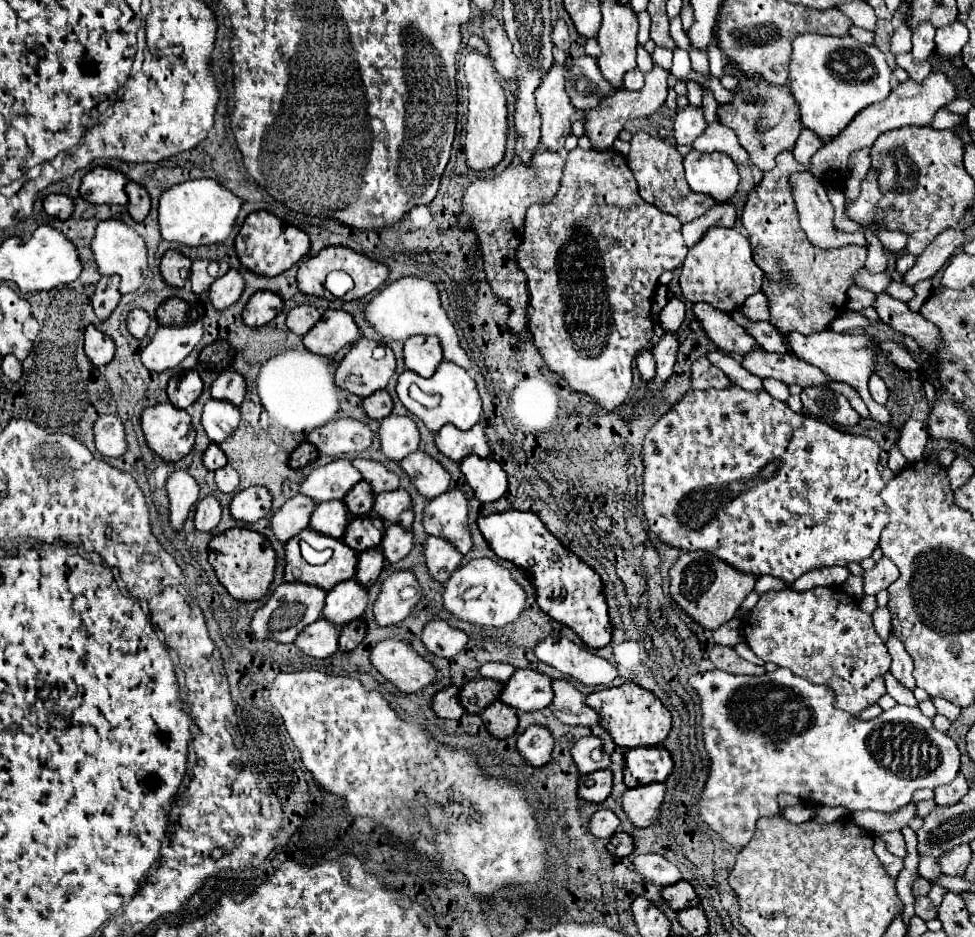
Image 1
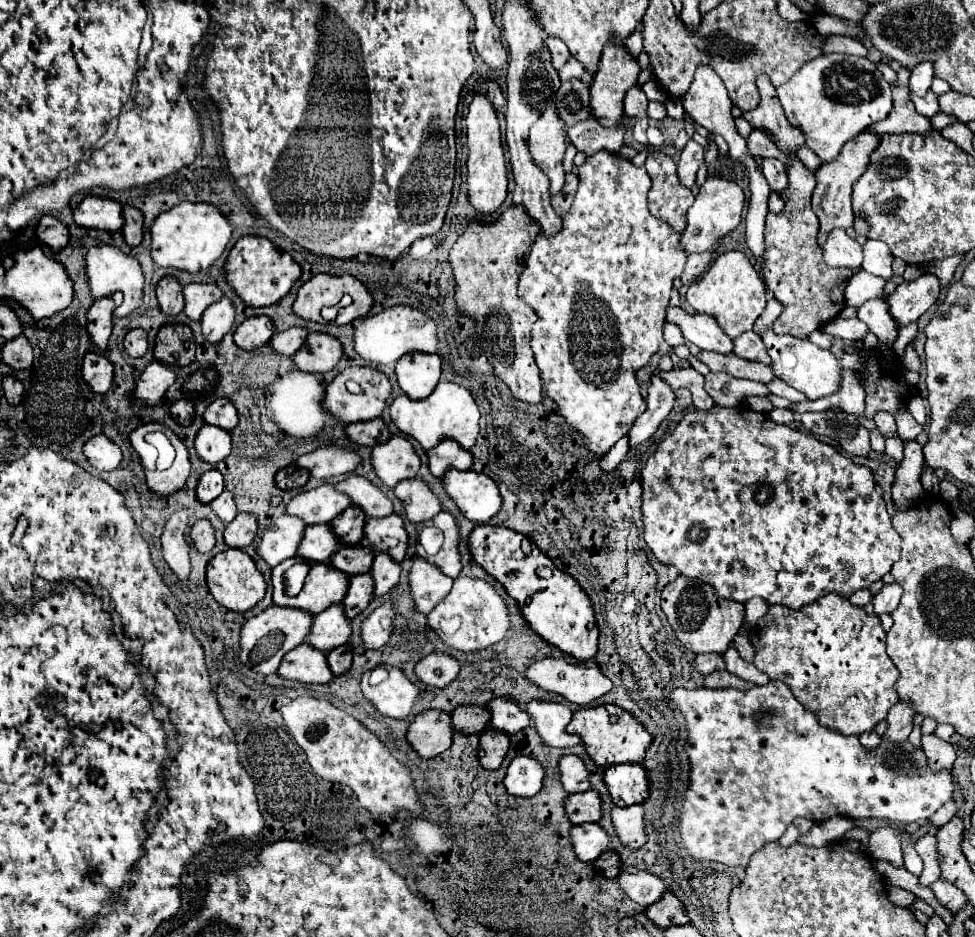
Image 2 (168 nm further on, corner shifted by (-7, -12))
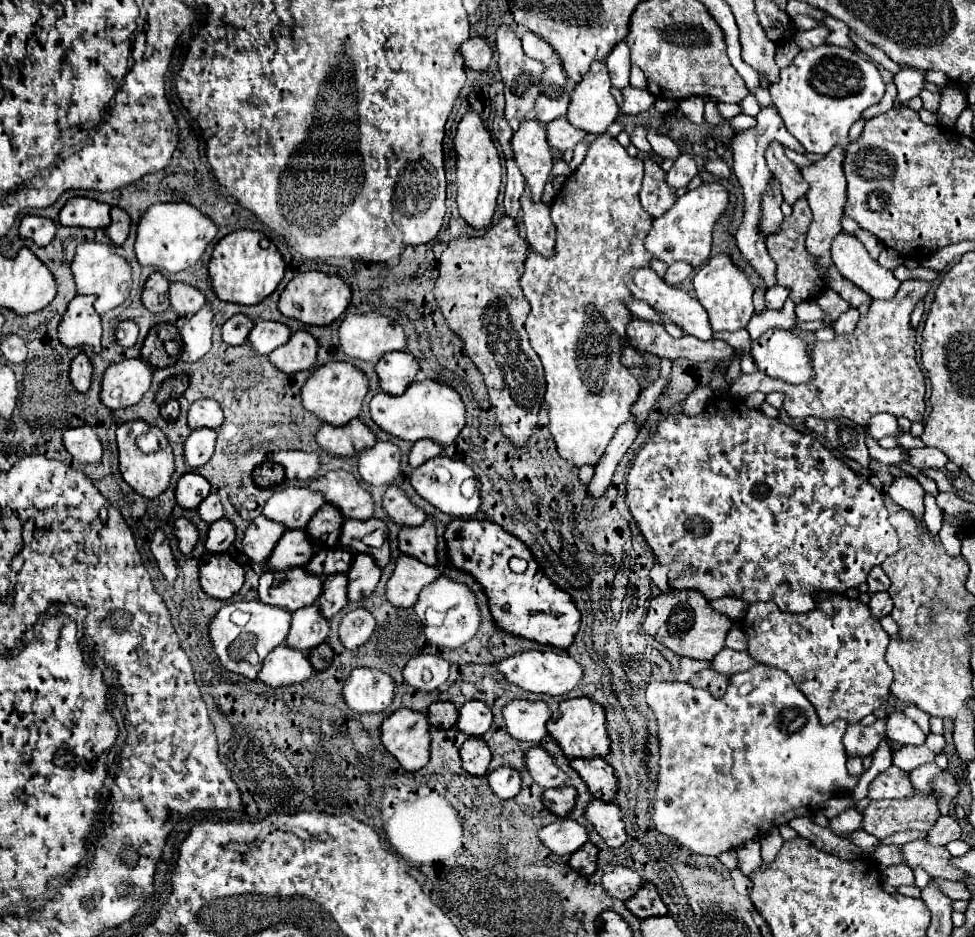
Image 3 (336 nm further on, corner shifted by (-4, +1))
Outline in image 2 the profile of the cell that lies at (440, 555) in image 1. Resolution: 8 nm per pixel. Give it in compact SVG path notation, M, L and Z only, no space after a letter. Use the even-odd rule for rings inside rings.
M414 558L408 574L410 580L410 598L414 608L422 614L428 614L452 588L452 578L444 576L434 564Z

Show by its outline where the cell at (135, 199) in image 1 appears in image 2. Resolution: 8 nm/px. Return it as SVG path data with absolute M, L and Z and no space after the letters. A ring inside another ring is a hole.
M124 206L122 208L124 216L124 226L122 226L122 236L128 246L138 246L142 242L142 212L134 206Z

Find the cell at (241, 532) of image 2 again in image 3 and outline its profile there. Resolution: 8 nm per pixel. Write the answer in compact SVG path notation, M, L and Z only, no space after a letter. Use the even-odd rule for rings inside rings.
M223 517L211 523L205 547L211 553L223 553L233 545L233 541L235 541L235 525L227 517Z

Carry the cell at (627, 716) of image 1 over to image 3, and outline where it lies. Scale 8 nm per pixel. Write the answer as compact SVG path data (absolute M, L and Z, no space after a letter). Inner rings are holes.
M579 697L579 699L567 699L561 701L557 711L553 713L551 721L547 721L547 731L551 737L557 739L561 749L569 759L577 757L607 757L611 753L611 739L607 731L607 717L605 709L591 701L589 697Z

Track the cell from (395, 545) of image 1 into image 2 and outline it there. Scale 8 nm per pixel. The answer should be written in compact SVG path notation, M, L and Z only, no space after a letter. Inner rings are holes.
M376 554L372 568L370 568L370 576L374 580L374 596L382 596L386 592L390 592L400 578L400 564L392 562L392 558L388 554Z

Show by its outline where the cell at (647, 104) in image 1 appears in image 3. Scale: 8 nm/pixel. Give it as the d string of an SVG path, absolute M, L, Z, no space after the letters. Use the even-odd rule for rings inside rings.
M565 117L547 123L547 139L549 139L549 145L555 147L555 149L559 149L559 151L573 149L577 143L583 141L585 135L587 135L585 131L573 127Z

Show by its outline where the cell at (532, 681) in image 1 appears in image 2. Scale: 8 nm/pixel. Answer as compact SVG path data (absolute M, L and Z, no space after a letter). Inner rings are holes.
M494 698L486 704L490 710L490 728L504 734L516 734L530 724L530 716L524 706L518 706L510 698Z

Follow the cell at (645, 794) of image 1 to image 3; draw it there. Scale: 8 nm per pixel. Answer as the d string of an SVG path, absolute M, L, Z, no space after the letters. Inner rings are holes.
M593 799L585 809L585 815L609 847L621 847L627 841L629 835L623 823L621 807L617 803L605 803L605 801Z

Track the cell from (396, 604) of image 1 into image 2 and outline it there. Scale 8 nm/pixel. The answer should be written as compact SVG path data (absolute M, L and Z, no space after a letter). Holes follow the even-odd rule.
M384 604L380 608L376 608L364 622L360 628L360 638L362 638L362 646L366 650L378 650L382 648L392 632L392 620L394 620L394 608L392 604Z

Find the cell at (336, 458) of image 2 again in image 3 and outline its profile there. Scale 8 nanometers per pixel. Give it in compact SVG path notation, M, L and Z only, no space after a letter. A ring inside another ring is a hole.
M279 451L273 461L285 467L287 479L299 479L307 481L311 479L321 463L319 463L319 453L307 453L307 451Z

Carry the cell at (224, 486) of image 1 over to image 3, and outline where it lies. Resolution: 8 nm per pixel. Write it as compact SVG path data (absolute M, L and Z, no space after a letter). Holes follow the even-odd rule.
M209 493L209 497L201 501L197 511L199 511L201 521L205 521L205 523L215 523L215 521L223 519L223 515L225 515L223 505L221 505L221 501L219 501L219 497L215 493Z

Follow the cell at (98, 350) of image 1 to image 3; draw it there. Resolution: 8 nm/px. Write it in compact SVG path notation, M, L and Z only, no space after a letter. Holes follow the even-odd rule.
M81 351L81 353L71 361L71 371L69 371L69 377L71 377L75 389L81 391L81 393L89 391L89 387L91 387L91 375L93 375L93 363L91 363L91 359Z

